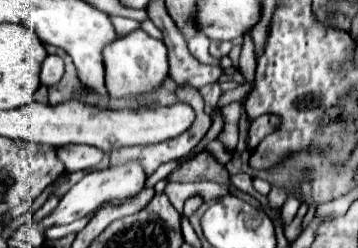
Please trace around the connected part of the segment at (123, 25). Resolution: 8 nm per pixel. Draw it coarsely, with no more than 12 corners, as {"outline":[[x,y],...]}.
{"outline":[[116,17],[114,27],[122,35],[140,29],[134,19]]}

